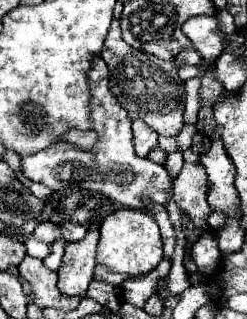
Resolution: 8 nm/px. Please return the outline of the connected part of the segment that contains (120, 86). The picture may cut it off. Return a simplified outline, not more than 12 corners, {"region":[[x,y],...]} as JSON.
{"region":[[119,18],[101,52],[109,90],[161,136],[183,128],[173,60],[133,50]]}

